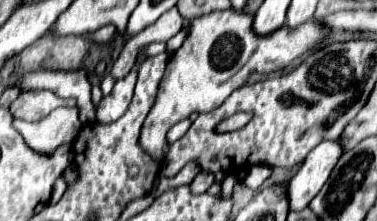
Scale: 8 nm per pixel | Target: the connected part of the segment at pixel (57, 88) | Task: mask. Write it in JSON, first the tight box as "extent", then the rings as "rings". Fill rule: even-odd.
{"extent":[19,71,95,123],"rings":[[[29,71],[19,77],[19,91],[49,89],[59,97],[75,97],[81,123],[95,121],[95,105],[91,101],[91,85],[87,83],[87,71]]]}

